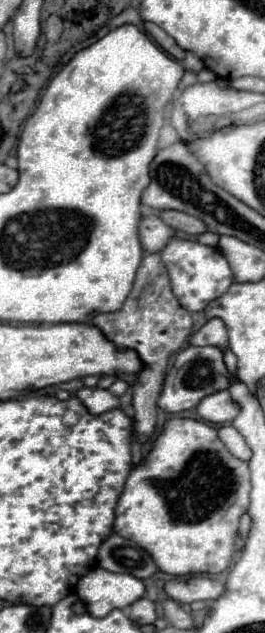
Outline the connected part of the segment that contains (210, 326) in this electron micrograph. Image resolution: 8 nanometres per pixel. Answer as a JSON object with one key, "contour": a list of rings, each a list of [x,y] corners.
{"contour":[[[211,319],[207,321],[195,335],[189,339],[191,345],[217,345],[217,347],[227,347],[227,331],[221,319]]]}

